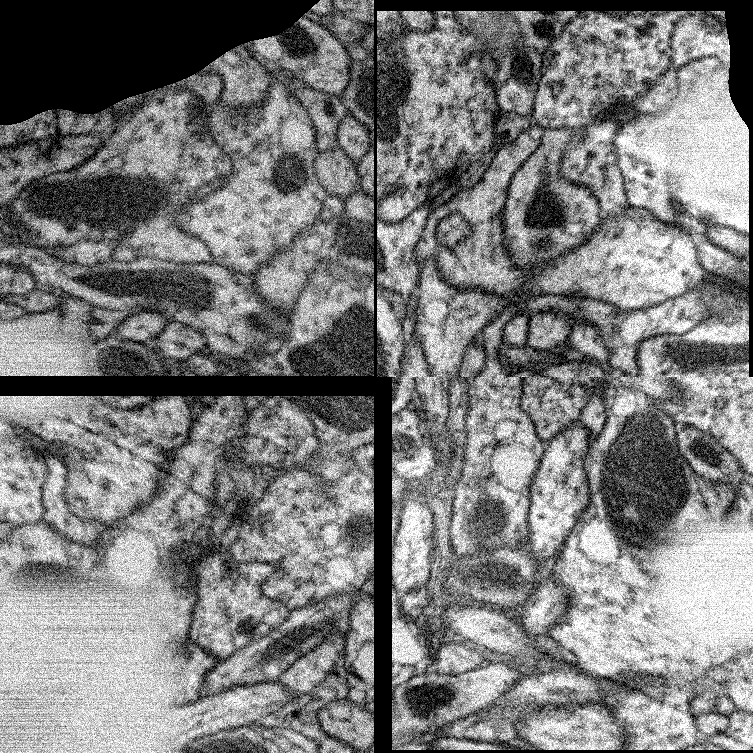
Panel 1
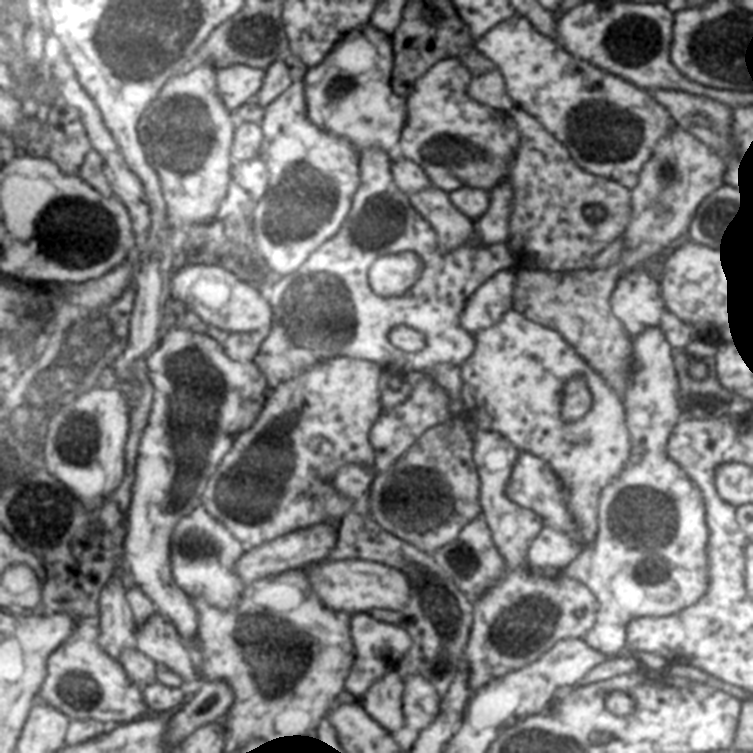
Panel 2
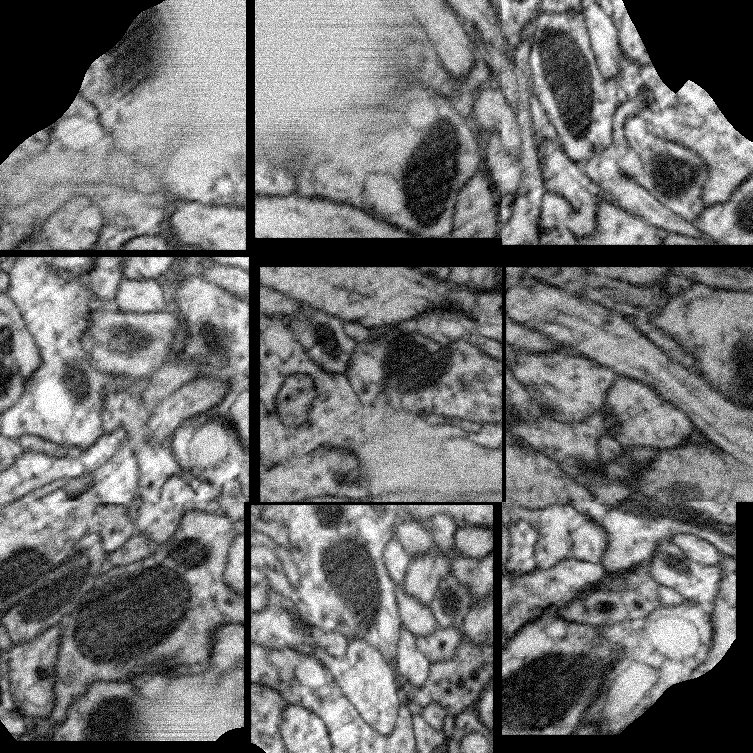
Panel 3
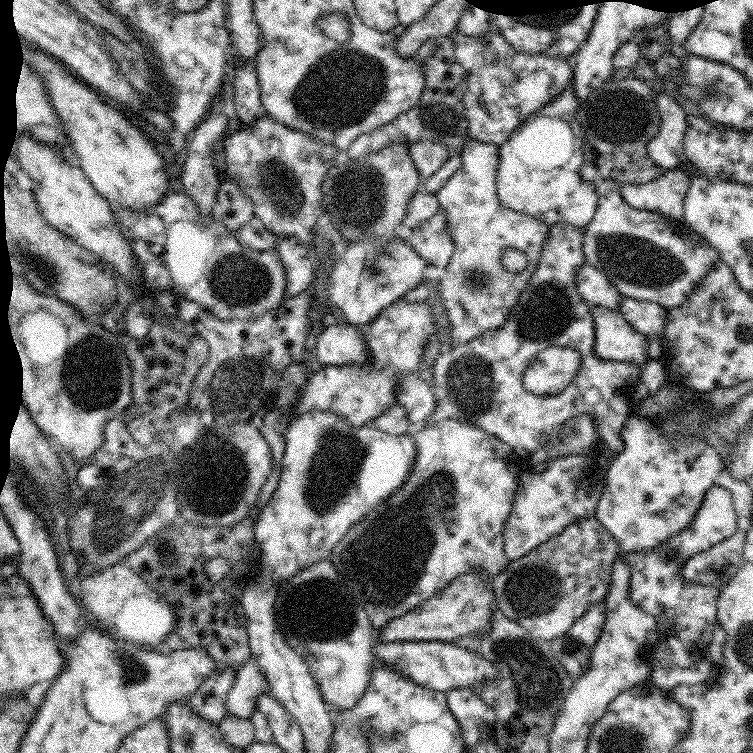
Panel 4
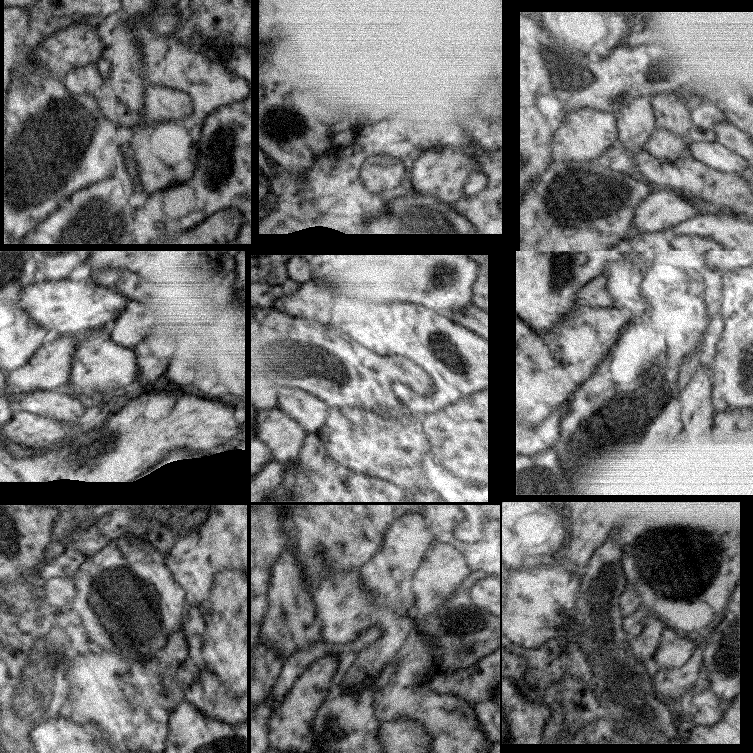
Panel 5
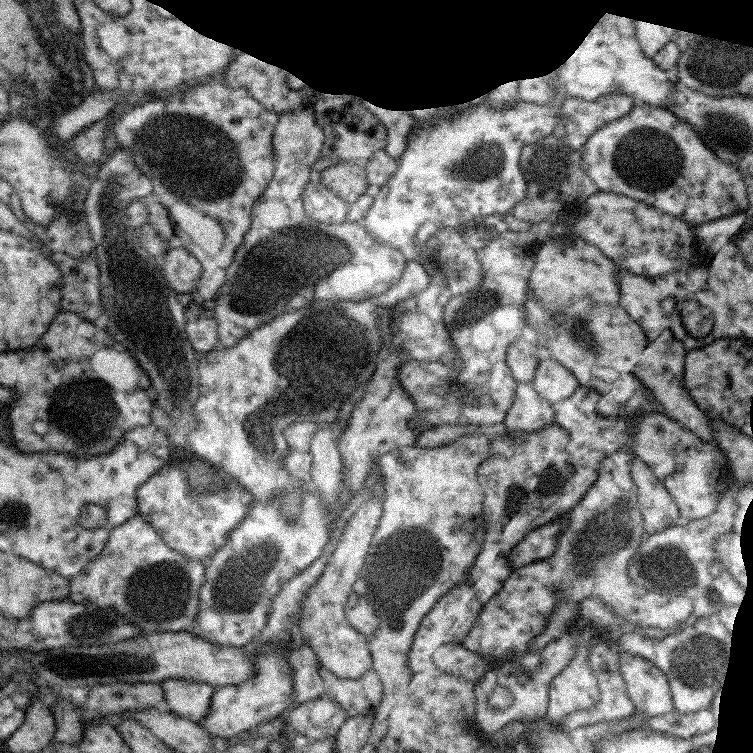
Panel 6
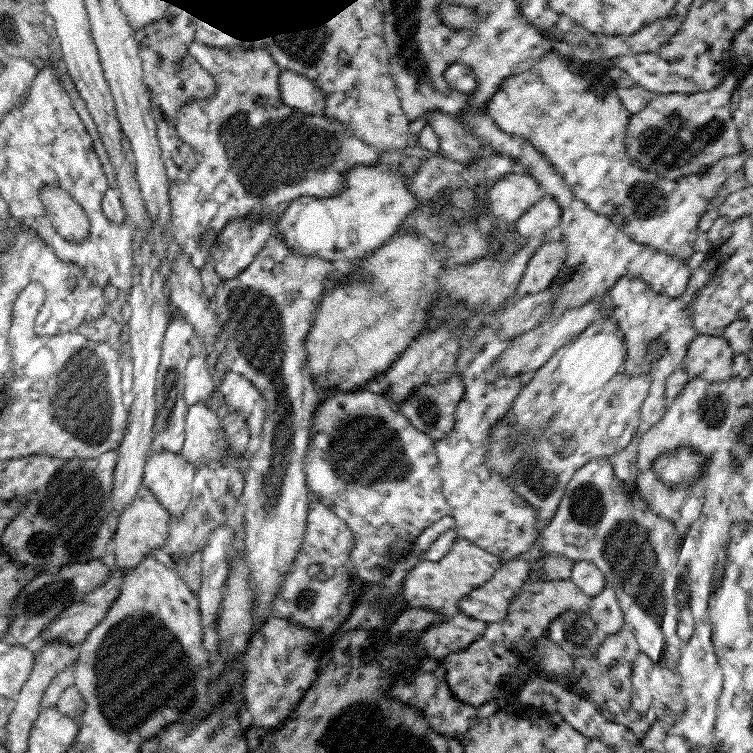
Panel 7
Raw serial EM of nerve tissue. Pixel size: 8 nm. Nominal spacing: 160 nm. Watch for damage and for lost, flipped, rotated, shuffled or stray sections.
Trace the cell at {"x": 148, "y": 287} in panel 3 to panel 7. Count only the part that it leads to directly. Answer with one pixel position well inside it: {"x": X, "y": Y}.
{"x": 542, "y": 219}

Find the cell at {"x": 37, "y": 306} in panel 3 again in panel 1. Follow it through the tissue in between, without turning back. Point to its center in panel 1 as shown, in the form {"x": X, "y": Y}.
{"x": 645, "y": 266}

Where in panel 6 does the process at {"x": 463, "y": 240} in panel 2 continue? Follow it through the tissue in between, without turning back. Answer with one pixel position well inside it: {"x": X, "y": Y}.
{"x": 528, "y": 412}

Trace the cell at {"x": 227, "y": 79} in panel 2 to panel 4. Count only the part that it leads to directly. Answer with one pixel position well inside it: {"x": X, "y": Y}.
{"x": 430, "y": 156}

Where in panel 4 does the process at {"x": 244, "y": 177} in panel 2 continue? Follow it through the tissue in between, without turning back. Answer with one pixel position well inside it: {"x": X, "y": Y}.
{"x": 433, "y": 241}

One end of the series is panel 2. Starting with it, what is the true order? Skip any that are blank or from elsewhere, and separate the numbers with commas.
2, 4, 5, 6, 1, 7, 3

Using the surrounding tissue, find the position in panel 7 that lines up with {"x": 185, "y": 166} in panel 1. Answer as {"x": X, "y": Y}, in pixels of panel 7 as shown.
{"x": 745, "y": 568}

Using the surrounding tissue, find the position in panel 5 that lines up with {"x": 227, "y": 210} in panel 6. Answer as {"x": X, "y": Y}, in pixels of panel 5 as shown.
{"x": 711, "y": 593}

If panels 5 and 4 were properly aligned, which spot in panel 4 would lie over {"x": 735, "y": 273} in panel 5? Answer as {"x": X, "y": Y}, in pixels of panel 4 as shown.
{"x": 545, "y": 441}

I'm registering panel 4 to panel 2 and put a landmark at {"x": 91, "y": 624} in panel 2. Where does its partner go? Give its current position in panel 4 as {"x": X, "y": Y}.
{"x": 194, "y": 671}

